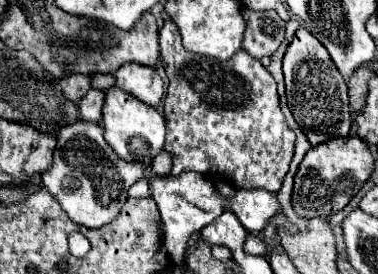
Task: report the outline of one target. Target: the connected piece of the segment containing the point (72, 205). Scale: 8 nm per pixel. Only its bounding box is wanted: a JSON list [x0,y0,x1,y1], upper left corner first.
[43,121,143,227]

